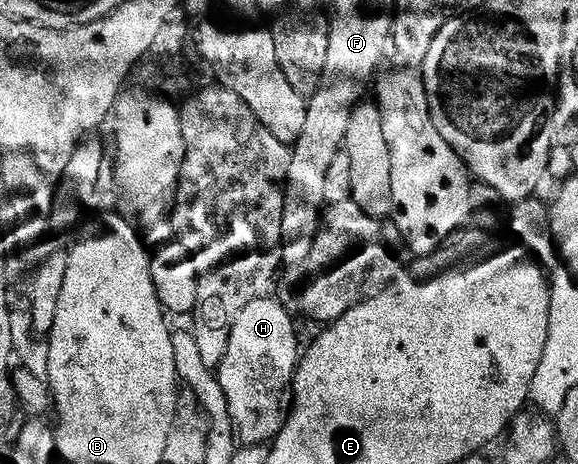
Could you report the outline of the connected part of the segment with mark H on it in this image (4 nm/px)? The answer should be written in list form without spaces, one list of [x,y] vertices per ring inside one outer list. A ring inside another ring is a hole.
[[[275,297],[255,299],[255,303],[250,303],[239,319],[235,319],[227,355],[215,370],[223,395],[227,395],[229,414],[242,446],[268,446],[281,434],[287,420],[293,377],[303,356],[302,350],[297,350],[297,329],[293,326],[293,317]]]

